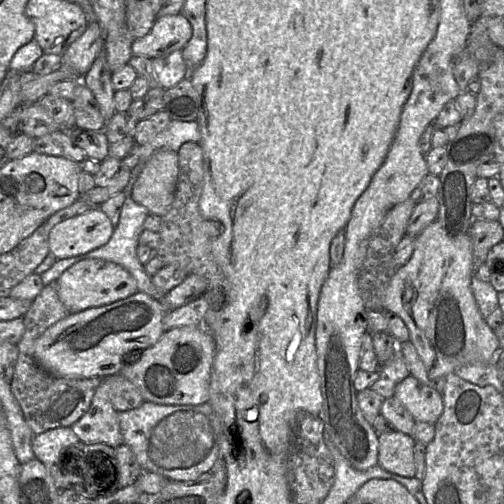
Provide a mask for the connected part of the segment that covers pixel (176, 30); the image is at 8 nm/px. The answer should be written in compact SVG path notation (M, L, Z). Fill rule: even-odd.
M182 14L156 19L150 32L132 44L133 56L162 58L182 51L192 37L192 25Z

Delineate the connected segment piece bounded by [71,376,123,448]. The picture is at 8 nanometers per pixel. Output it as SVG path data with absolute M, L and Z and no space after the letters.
M111 377L102 378L88 411L71 426L81 443L103 443L113 448L123 444L118 412L110 400Z

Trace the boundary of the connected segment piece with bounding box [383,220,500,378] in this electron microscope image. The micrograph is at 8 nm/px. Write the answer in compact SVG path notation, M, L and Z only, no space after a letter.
M435 220L416 237L411 259L396 270L386 288L383 309L385 312L394 312L403 319L409 330L409 340L415 346L430 378L446 377L468 364L493 363L500 351L494 330L482 317L474 298L471 289L474 274L469 233L452 235Z

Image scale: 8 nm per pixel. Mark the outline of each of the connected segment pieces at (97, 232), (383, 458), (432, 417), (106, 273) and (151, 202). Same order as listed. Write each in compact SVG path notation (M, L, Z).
M94 207L55 225L49 235L49 249L58 260L71 258L105 245L113 233L108 216Z
M395 429L378 434L378 465L403 477L415 477L415 440Z
M408 375L395 390L395 396L416 422L435 424L443 411L443 394Z
M83 259L65 270L57 282L61 302L70 314L106 306L138 292L135 278L123 267L100 259Z
M171 150L155 152L144 164L132 189L132 199L144 206L151 215L164 216L170 209L179 174L178 153Z

